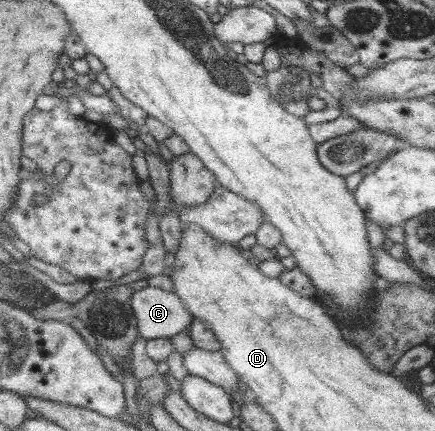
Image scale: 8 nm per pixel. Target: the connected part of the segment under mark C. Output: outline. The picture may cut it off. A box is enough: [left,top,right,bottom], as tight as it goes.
[129,286,192,339]

